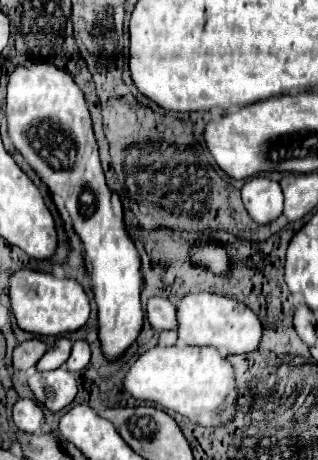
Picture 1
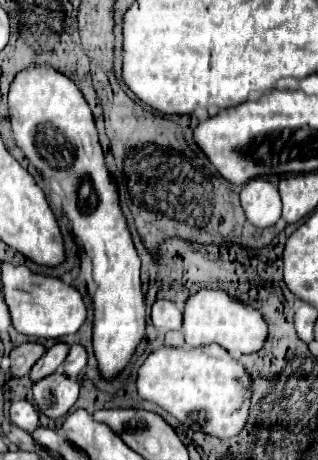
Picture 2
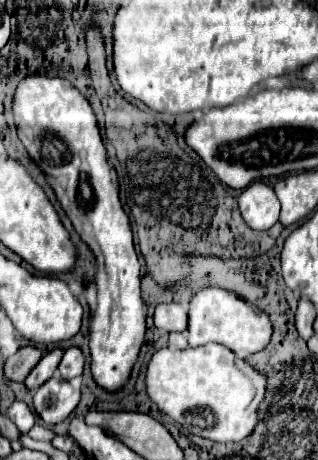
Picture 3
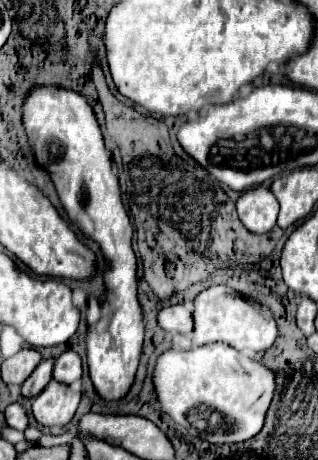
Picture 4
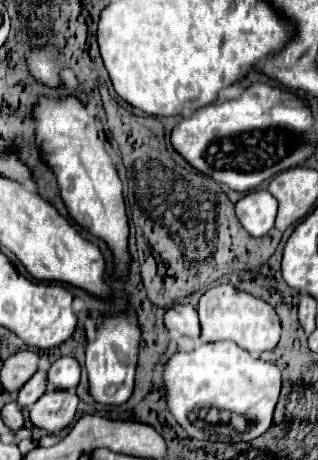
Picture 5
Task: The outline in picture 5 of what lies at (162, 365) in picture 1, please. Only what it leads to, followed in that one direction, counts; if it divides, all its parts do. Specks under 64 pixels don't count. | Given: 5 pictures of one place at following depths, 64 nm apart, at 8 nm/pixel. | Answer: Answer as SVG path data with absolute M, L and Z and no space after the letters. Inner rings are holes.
M232 342L200 344L192 352L176 352L164 364L162 378L166 390L166 406L186 432L190 432L194 438L200 436L198 428L194 428L192 420L188 418L194 406L214 406L204 408L202 414L208 420L212 420L212 434L230 436L234 438L232 442L244 442L242 440L244 432L250 434L250 440L254 440L268 430L268 426L272 424L272 412L278 402L282 386L280 370L274 364L264 362L260 358L252 358L248 352L244 352ZM216 408L226 412L218 412ZM248 422L252 422L250 430Z

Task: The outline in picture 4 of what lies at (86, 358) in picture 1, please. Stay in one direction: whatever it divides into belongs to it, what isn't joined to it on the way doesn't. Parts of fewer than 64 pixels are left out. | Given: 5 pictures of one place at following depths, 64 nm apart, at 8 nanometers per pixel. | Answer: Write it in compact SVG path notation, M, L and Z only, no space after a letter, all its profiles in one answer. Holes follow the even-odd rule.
M74 350L62 352L54 362L54 378L64 382L64 384L72 384L80 376L82 376L82 360L80 360L80 356Z

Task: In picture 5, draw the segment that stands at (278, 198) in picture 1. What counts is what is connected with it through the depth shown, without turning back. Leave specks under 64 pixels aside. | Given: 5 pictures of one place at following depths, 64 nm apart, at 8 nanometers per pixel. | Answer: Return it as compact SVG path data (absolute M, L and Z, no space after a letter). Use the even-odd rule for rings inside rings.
M254 190L236 202L236 216L250 236L264 236L276 220L276 198L268 190Z

